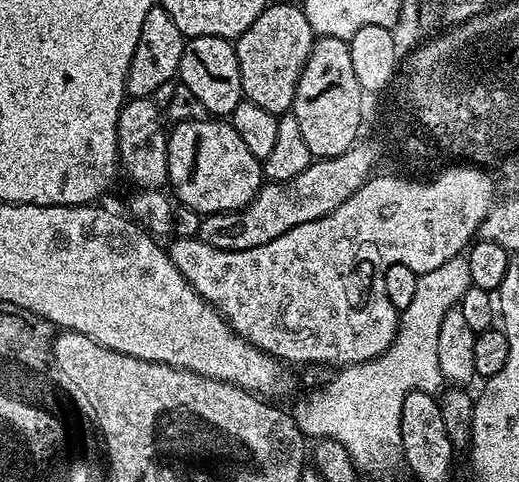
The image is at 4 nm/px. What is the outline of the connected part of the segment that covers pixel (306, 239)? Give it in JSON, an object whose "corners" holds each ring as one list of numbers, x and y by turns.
{"corners":[[449,166,445,169,447,169,446,172,439,173,438,176,434,178,434,180,408,180,408,178,405,176,380,176,380,174,374,174,370,176,367,183,365,183,363,186,359,186,359,190,355,190,355,194,351,194,351,198,347,198,347,202,343,202,343,206,339,206,335,210,331,210,331,214,327,214,315,222,303,222,303,226,295,226,291,230,287,230,287,234,279,234,279,238,275,238,263,246,255,246,251,250,235,250,234,252,224,252,215,246,204,244,200,238,177,238,172,241,174,243,173,245,168,245,167,251,169,253,169,257,171,258,171,262,179,270,179,274,183,274,183,278,187,278,187,282,190,284,190,286,192,286,192,288,196,290,196,292,199,293,199,295,204,298,204,300,206,300,209,305,211,305,213,308,216,308,217,311,220,312,222,316,224,316,225,321,227,321,227,323,229,323,229,325,232,326,233,329,244,338,244,340,249,340,252,344,255,345,256,348,262,348,264,352,268,354,268,356,275,356,282,362,290,362,289,360,294,360,295,363,301,364,300,366,308,366,312,363,324,364,326,366,334,366,333,364,337,364,336,366,362,364,368,360,377,359,379,354,383,354,386,350,388,350,388,348,393,345,393,340,399,331,399,309,397,309,395,306,391,306,391,298,387,298,387,289,383,287,385,271,387,271,391,266,395,266,396,264,406,263,407,258,413,258,409,256,437,256,433,258,448,258,451,256,462,255,462,253,464,253,466,249,470,247,471,241,474,239,474,237,478,235,483,218,495,203,495,195,493,196,493,180,488,176,487,173,485,173,488,171,482,170,477,166]]}

